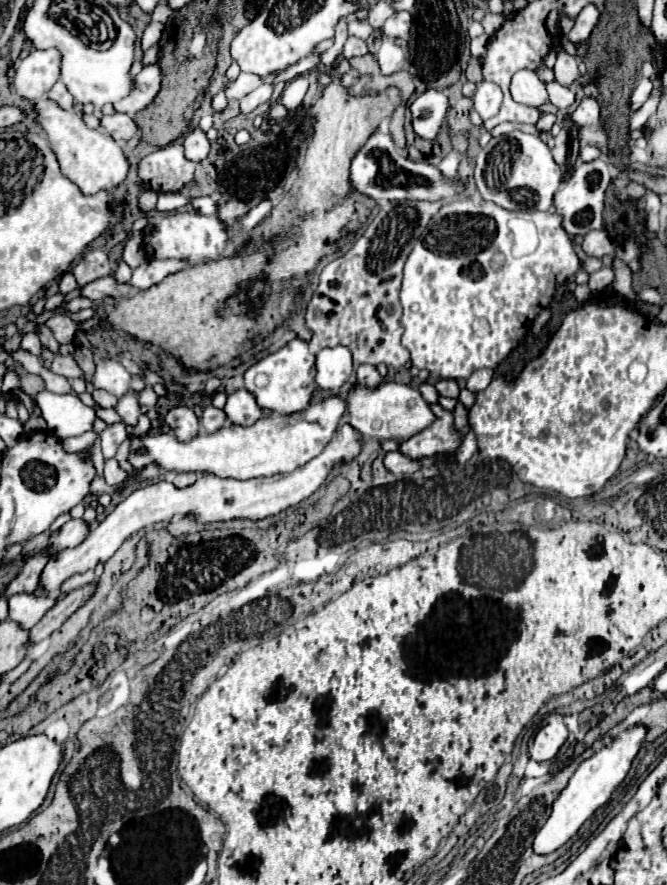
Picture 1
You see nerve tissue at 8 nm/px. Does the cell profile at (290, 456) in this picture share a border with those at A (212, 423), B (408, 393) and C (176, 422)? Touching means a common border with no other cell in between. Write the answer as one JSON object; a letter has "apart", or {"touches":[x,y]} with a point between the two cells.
{"A":{"touches":[214,431]},"B":{"touches":[345,404]},"C":{"touches":[183,440]}}

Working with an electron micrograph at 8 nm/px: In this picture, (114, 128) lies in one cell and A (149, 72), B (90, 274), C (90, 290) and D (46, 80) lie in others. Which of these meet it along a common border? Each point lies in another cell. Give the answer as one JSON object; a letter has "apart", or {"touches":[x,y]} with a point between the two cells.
{"A":{"touches":[126,113]},"B":"apart","C":"apart","D":"apart"}

